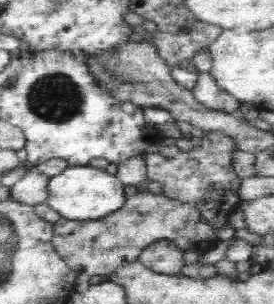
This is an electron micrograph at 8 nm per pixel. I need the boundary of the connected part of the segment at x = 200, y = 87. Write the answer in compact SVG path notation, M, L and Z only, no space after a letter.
M210 71L197 73L197 82L191 91L196 100L208 107L208 110L222 111L226 114L234 114L239 111L239 102L218 87Z

